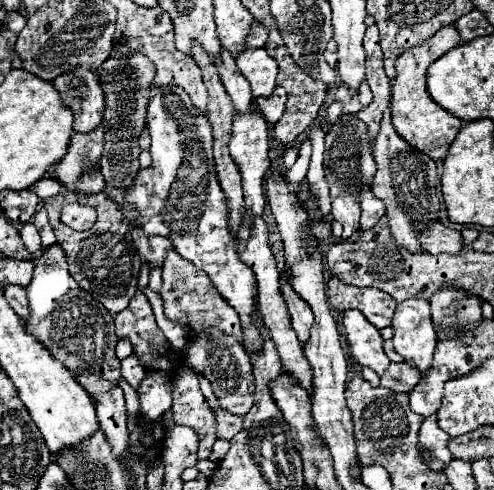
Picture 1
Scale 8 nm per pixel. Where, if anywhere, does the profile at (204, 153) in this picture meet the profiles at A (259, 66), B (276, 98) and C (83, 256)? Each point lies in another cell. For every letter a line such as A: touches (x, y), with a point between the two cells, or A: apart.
A: apart
B: apart
C: touches (119, 206)

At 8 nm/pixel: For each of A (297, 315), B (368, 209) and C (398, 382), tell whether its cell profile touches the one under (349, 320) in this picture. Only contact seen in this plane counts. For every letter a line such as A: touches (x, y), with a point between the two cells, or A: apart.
A: apart
B: apart
C: touches (385, 369)

